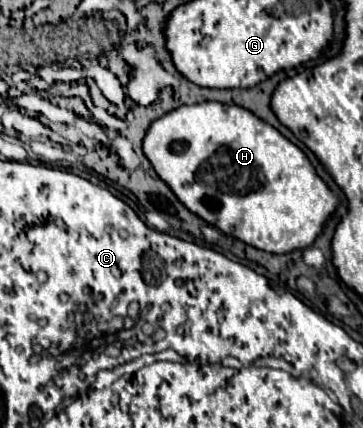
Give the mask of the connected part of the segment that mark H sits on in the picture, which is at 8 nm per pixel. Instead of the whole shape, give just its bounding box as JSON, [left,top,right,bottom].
[143,101,339,253]

